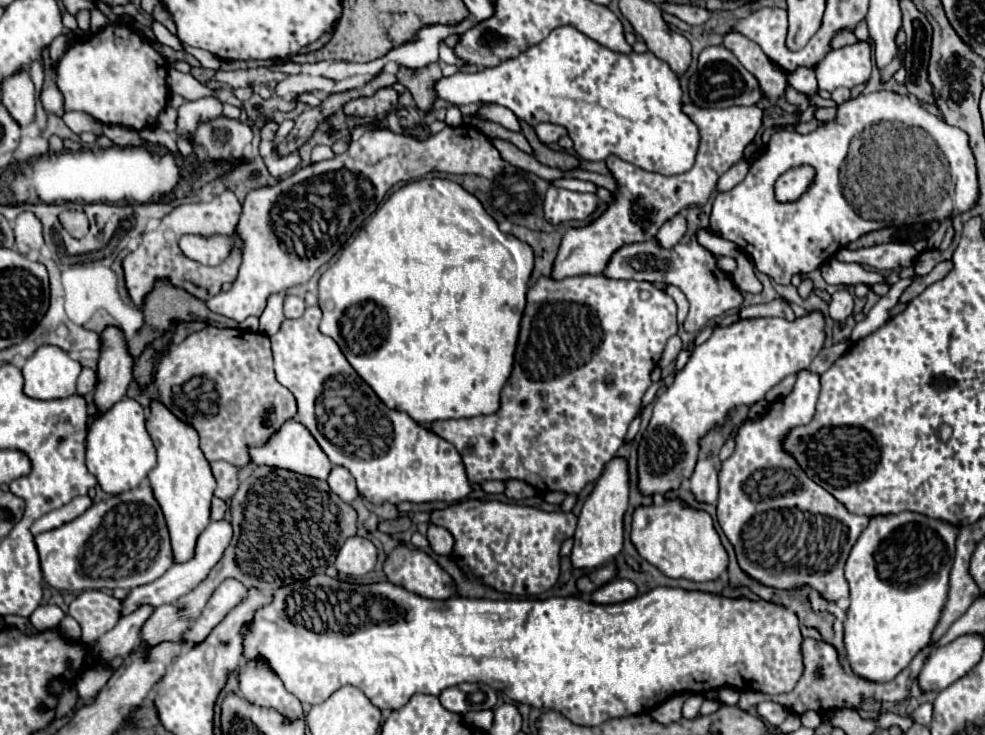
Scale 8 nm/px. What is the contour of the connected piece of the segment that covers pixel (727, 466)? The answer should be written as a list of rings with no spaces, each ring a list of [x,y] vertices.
[[[801,369],[787,397],[771,403],[769,411],[761,417],[741,425],[735,453],[723,461],[719,471],[717,519],[747,575],[779,589],[811,585],[829,601],[837,601],[849,595],[843,565],[853,543],[867,527],[869,517],[845,511],[833,495],[807,479],[797,463],[781,451],[785,433],[791,427],[809,423],[817,397],[819,375]]]

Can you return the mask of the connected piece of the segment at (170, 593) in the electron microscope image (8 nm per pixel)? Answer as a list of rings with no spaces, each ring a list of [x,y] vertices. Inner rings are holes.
[[[213,521],[213,523],[209,523],[207,529],[199,535],[197,547],[195,547],[195,555],[189,561],[185,561],[185,563],[173,563],[157,581],[141,585],[141,587],[133,587],[133,589],[127,591],[127,595],[121,599],[121,617],[135,613],[141,605],[159,607],[163,603],[173,603],[181,595],[185,595],[191,589],[195,589],[207,577],[207,573],[215,567],[215,563],[221,559],[225,547],[229,545],[231,535],[233,535],[233,531],[231,531],[231,525],[227,521]]]

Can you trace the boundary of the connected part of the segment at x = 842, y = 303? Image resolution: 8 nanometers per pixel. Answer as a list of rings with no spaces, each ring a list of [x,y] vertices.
[[[841,289],[841,291],[835,291],[831,295],[831,303],[829,303],[829,315],[835,319],[835,321],[841,321],[845,317],[849,317],[853,313],[853,297],[849,295],[847,289]]]

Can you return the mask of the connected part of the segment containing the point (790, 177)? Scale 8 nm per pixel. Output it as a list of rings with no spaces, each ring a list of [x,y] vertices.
[[[809,165],[787,171],[775,183],[777,201],[793,201],[793,199],[797,199],[799,195],[805,193],[805,187],[809,187],[811,179],[813,179],[813,167],[809,167]]]

